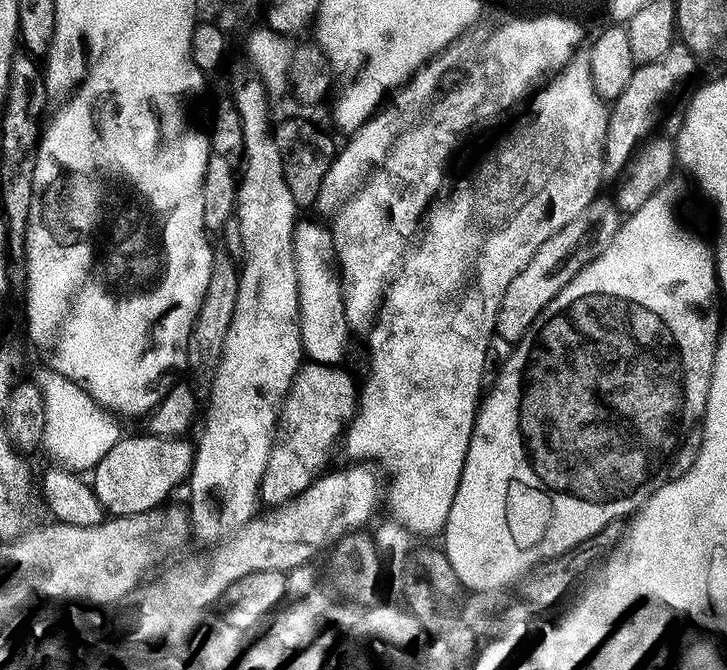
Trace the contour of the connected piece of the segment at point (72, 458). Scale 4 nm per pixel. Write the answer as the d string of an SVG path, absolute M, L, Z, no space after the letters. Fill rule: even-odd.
M41 366L36 372L34 383L40 389L46 410L43 451L53 456L57 465L71 470L95 468L112 447L122 438L121 421L107 408L103 408L87 392L82 384L75 384L66 374L58 374L53 368ZM120 423L120 424L119 424Z

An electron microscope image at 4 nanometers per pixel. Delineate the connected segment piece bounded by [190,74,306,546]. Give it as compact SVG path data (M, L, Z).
M249 74L249 76L242 77L241 80L233 86L232 93L230 93L230 99L232 103L235 104L236 109L240 114L240 121L242 122L244 134L244 143L242 145L243 151L248 151L248 158L244 162L244 172L242 168L242 175L239 177L238 187L236 189L236 215L234 217L235 221L240 224L242 238L244 239L244 249L242 251L242 267L239 269L240 285L238 286L237 290L237 304L234 306L233 320L230 322L229 332L226 334L224 350L218 359L218 365L220 365L220 369L217 370L216 381L214 381L212 384L212 405L209 406L208 417L206 417L204 420L204 433L201 434L200 441L197 439L194 444L194 463L192 466L192 474L190 477L190 485L192 484L192 516L190 515L190 532L191 535L196 535L202 543L208 544L207 546L215 546L221 541L227 540L228 537L233 536L239 528L241 528L242 526L246 526L246 522L250 522L253 516L257 515L258 501L260 499L260 483L262 482L262 478L264 477L264 471L266 470L266 458L270 458L270 450L272 449L272 438L276 435L276 423L278 422L278 418L280 417L280 407L284 404L284 400L288 397L288 391L292 389L292 383L294 382L294 378L300 372L301 367L306 360L306 353L304 351L304 339L302 338L302 334L300 333L300 283L298 282L298 270L296 269L296 225L298 223L298 215L296 216L296 212L298 213L298 206L294 202L294 194L290 194L290 186L286 184L286 174L282 170L282 154L278 150L278 146L276 145L276 137L274 135L274 117L272 113L268 111L268 91L264 89L264 83L260 80L259 76L255 74Z

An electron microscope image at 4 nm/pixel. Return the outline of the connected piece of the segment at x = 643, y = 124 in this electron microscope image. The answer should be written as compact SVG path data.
M673 42L670 50L658 58L658 62L637 64L634 74L630 74L630 83L626 90L611 101L608 113L608 129L605 130L606 146L604 147L604 175L608 178L619 177L624 167L637 148L653 135L656 119L660 116L660 107L668 100L668 95L679 86L683 80L688 80L696 72L698 61L693 52L682 42Z

